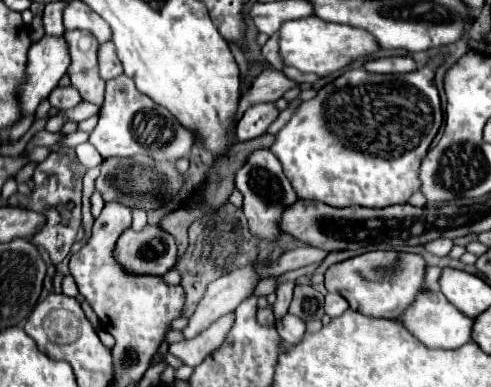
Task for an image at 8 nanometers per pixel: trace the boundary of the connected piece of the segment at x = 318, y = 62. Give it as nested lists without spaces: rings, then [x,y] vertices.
[[[316,16],[288,20],[280,26],[278,34],[280,34],[280,40],[278,40],[280,58],[284,66],[294,66],[300,72],[312,72],[316,76],[328,76],[348,66],[358,56],[366,56],[378,50],[376,40],[372,40],[368,32],[360,32],[358,28],[348,28],[342,24],[332,24]]]

